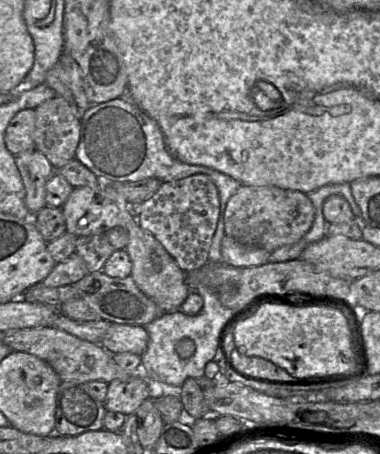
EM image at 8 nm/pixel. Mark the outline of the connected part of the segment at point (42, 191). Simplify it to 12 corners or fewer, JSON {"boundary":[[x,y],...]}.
{"boundary":[[34,149],[15,156],[25,205],[37,214],[55,168]]}

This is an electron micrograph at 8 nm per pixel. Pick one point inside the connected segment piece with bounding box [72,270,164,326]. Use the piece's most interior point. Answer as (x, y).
(119, 300)

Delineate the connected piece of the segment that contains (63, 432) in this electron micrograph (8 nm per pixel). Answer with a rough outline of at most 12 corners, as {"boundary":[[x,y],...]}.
{"boundary":[[62,381],[54,435],[101,430],[104,403],[87,383]]}

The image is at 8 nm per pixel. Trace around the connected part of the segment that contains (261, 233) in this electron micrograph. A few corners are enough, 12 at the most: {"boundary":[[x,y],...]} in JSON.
{"boundary":[[242,185],[224,232],[272,253],[298,242],[315,208],[303,192]]}

